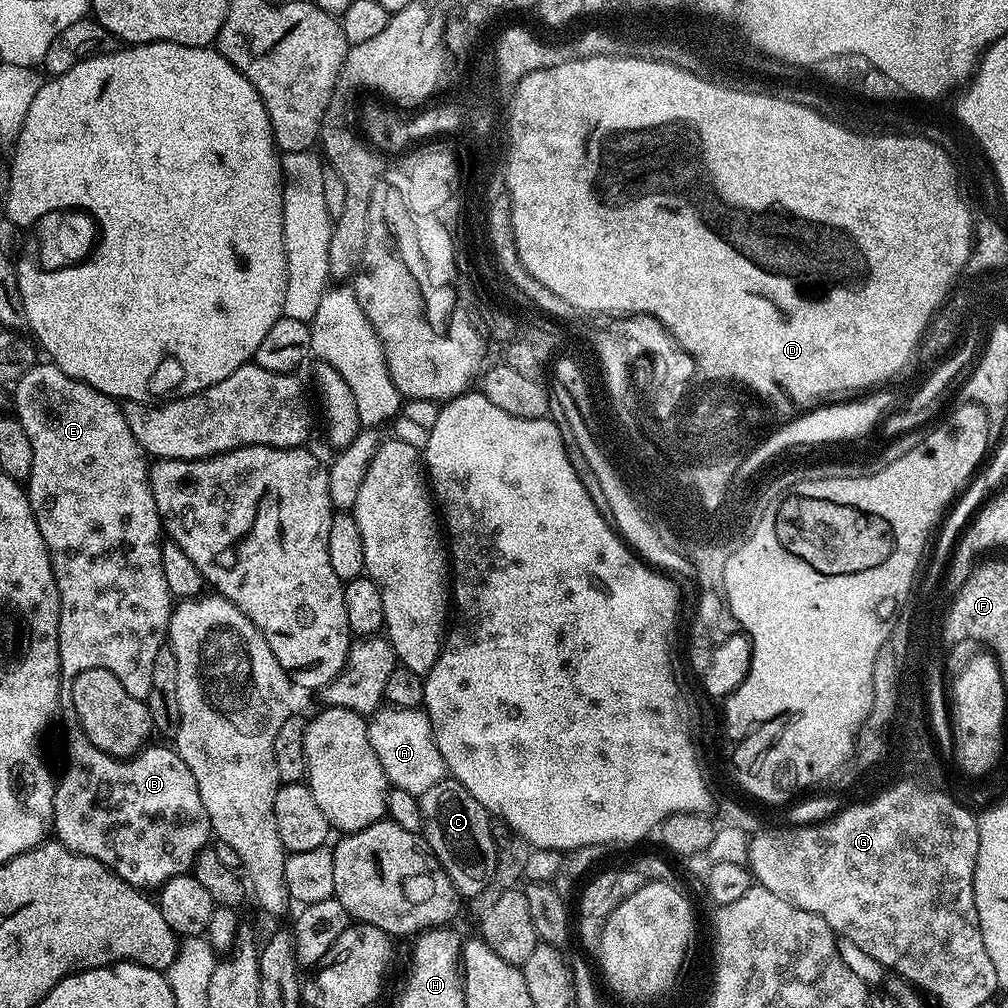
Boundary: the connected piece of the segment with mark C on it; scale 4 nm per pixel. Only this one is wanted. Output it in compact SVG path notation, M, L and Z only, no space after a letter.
M445 778L418 798L422 810L422 839L461 897L482 894L494 878L496 843L492 833L493 817L457 780Z

